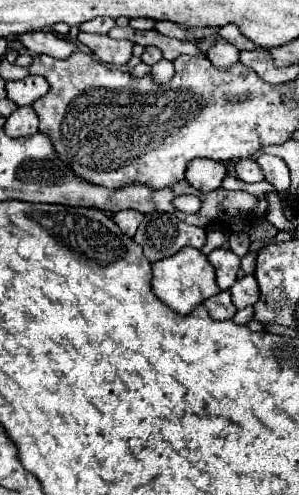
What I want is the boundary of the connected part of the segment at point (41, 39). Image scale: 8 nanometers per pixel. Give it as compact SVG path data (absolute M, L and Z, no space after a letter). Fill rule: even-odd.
M35 31L35 33L23 33L17 37L31 53L51 55L55 59L67 59L71 53L77 51L77 45L71 41L65 41L53 33Z

